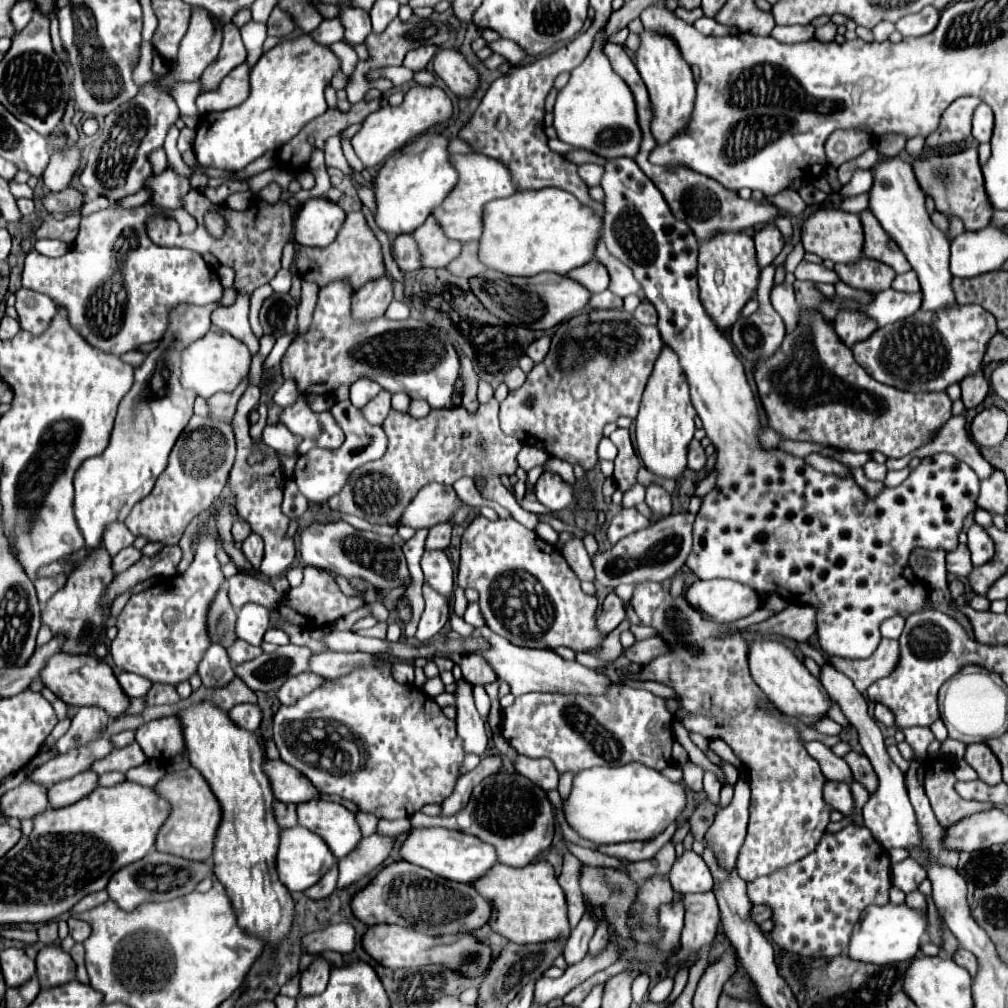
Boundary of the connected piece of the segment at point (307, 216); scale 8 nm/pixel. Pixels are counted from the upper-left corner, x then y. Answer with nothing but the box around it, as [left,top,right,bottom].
[294,199,346,247]

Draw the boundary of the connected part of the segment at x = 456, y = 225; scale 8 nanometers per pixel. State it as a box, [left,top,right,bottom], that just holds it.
[432,153,518,243]

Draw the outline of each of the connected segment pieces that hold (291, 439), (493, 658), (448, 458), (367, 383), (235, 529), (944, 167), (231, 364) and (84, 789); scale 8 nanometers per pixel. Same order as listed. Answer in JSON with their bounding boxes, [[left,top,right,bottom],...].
[[262,425,298,456],[470,625,608,695],[328,399,538,529],[350,379,380,409],[232,519,252,543],[912,147,992,231],[180,331,252,399],[48,771,98,807]]

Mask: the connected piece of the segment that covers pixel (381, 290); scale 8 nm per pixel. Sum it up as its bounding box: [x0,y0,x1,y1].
[352,275,394,321]

